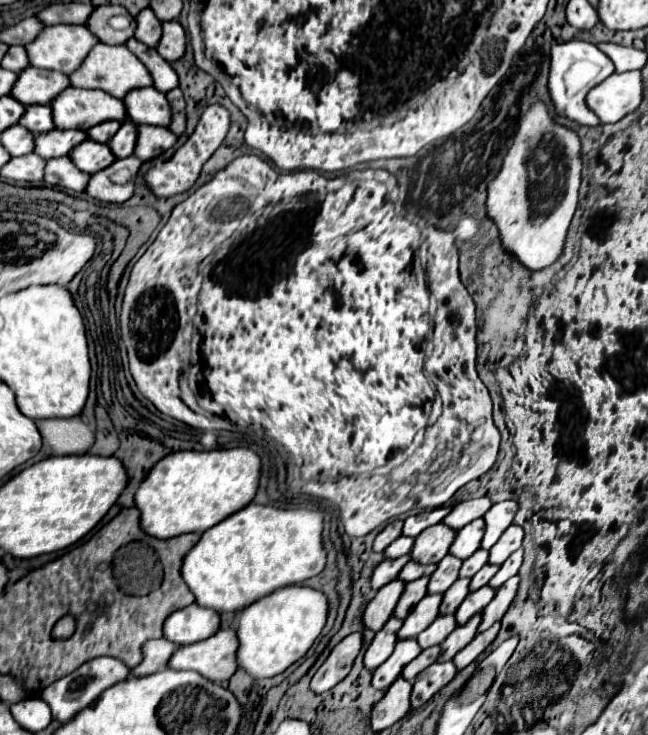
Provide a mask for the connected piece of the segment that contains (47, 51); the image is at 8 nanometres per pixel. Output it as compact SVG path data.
M57 24L47 26L31 46L25 48L29 50L31 66L73 74L97 44L97 36L87 26Z

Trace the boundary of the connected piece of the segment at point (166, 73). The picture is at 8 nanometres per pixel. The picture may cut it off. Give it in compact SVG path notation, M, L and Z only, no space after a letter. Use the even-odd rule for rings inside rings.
M131 38L131 40L127 42L127 48L129 48L133 54L137 54L137 56L141 58L141 62L147 66L147 70L151 72L151 76L153 76L153 80L155 80L153 86L155 86L159 92L167 94L167 92L171 92L173 88L179 86L177 72L173 70L173 66L171 66L167 60L161 58L161 54L159 54L155 48L149 48L149 46L141 44L141 42L135 40L135 38Z

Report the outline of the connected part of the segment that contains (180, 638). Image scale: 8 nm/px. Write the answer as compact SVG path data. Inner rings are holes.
M191 604L187 608L173 612L165 620L163 630L171 642L177 642L177 646L187 646L217 634L219 626L221 626L219 612Z

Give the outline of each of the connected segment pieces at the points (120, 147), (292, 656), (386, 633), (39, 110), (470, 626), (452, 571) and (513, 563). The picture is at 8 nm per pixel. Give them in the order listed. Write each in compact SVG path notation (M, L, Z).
M133 122L121 124L119 132L109 140L109 148L117 158L127 158L133 154L137 144L137 126Z
M285 586L255 602L241 612L237 626L239 652L237 662L255 678L271 678L285 672L291 664L301 660L321 634L329 612L329 600L323 592L307 586Z
M391 618L391 620L383 626L383 630L377 632L377 636L373 638L371 646L369 646L367 652L365 652L365 668L367 668L367 670L379 668L379 666L385 662L385 658L389 658L389 656L393 654L395 642L397 642L397 632L399 632L401 624L403 624L403 622L401 622L399 618Z
M29 106L25 118L21 118L19 124L31 130L35 136L55 130L55 122L53 122L53 114L49 106Z
M481 614L473 616L465 626L459 626L459 628L441 644L441 658L439 658L439 662L453 660L455 654L457 654L459 650L463 650L463 648L475 638L477 628L479 628L479 624L481 624L481 618L483 618Z
M447 554L439 564L437 570L431 574L429 580L429 594L443 594L457 578L459 578L459 568L463 560Z
M523 548L515 550L515 554L513 554L507 562L503 562L503 564L501 564L501 570L491 578L491 582L489 582L489 584L491 584L491 586L495 586L495 588L503 586L511 576L515 576L515 574L519 572L521 562L523 562Z

